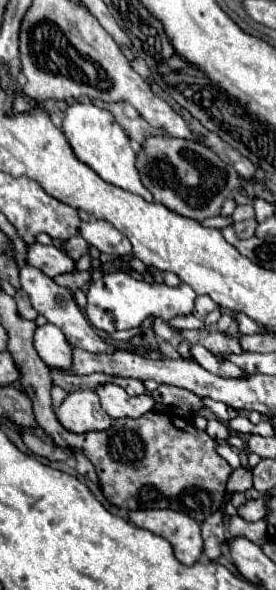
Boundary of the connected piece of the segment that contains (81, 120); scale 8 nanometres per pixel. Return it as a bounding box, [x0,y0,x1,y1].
[62,102,152,202]

